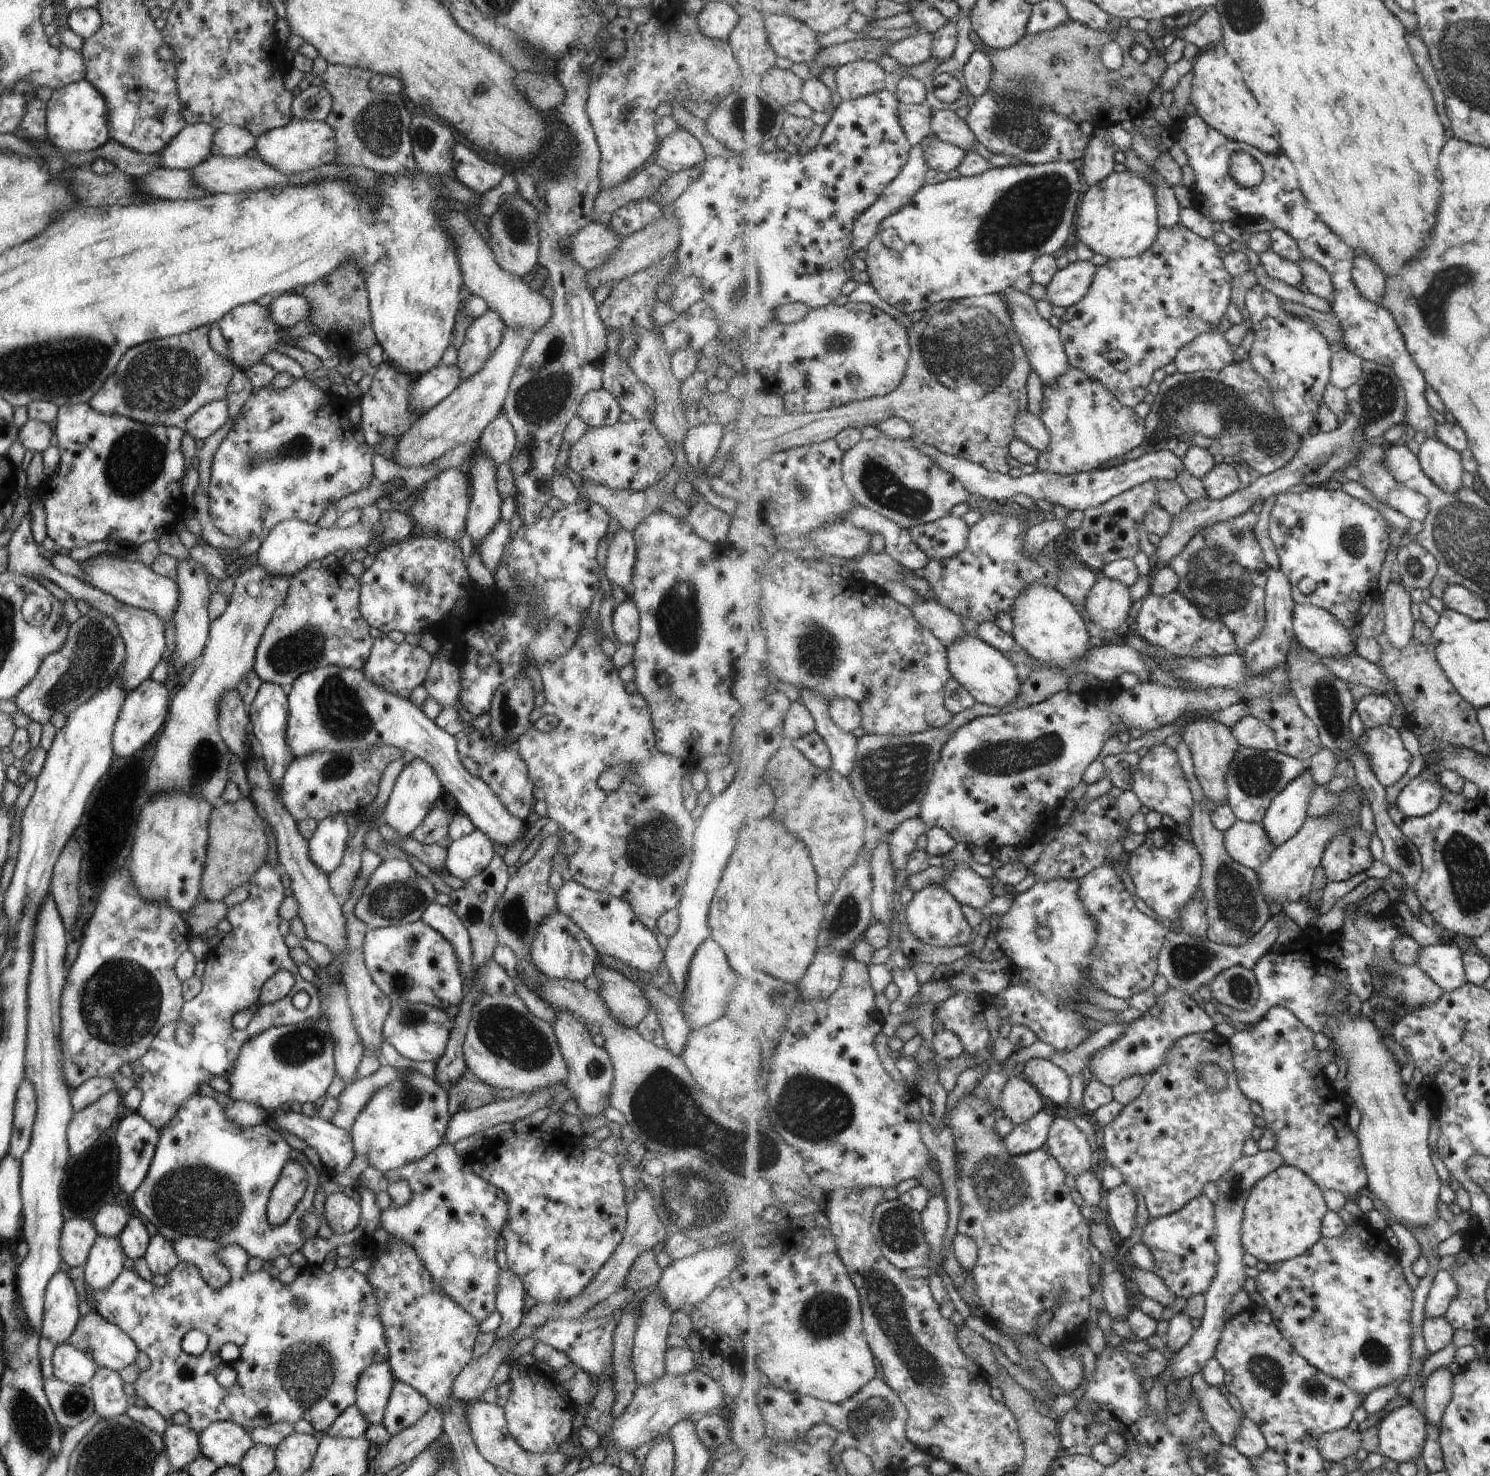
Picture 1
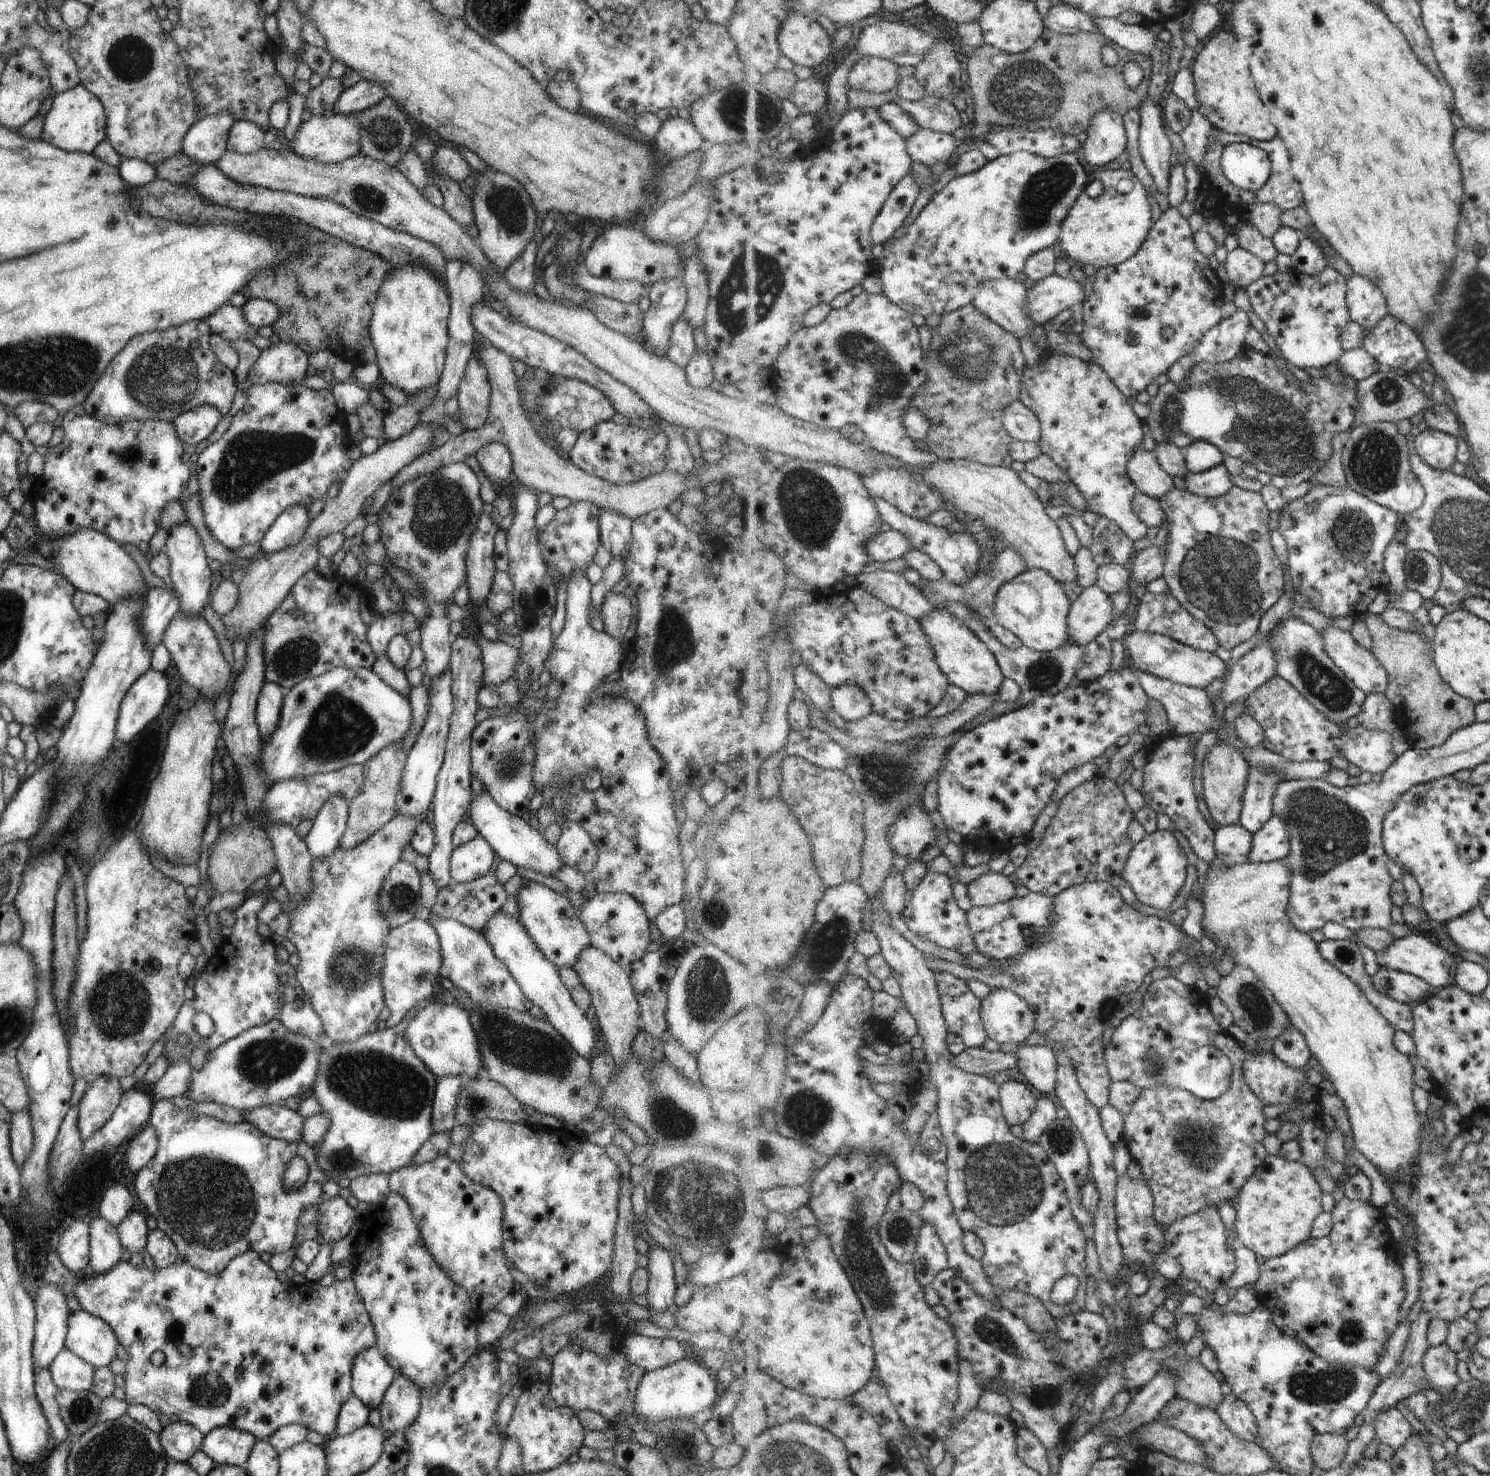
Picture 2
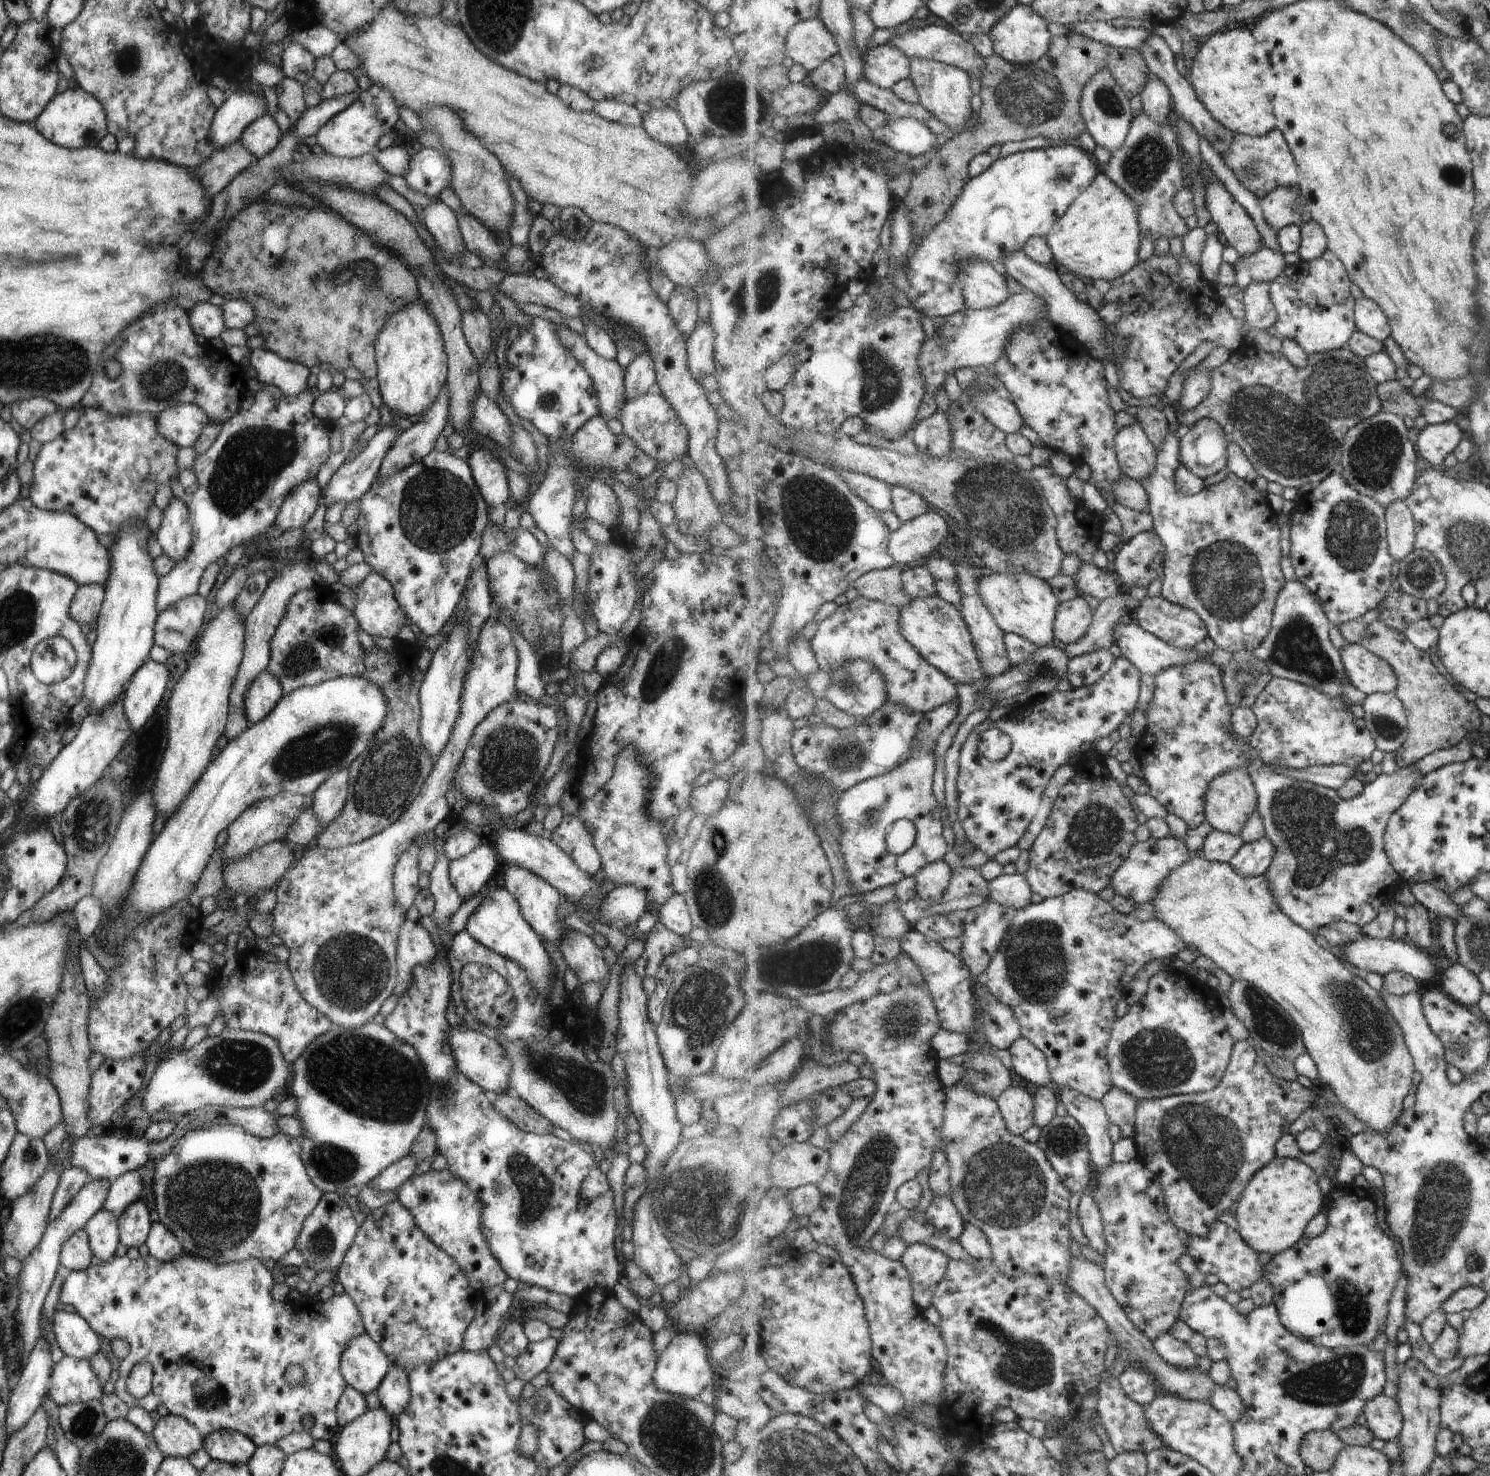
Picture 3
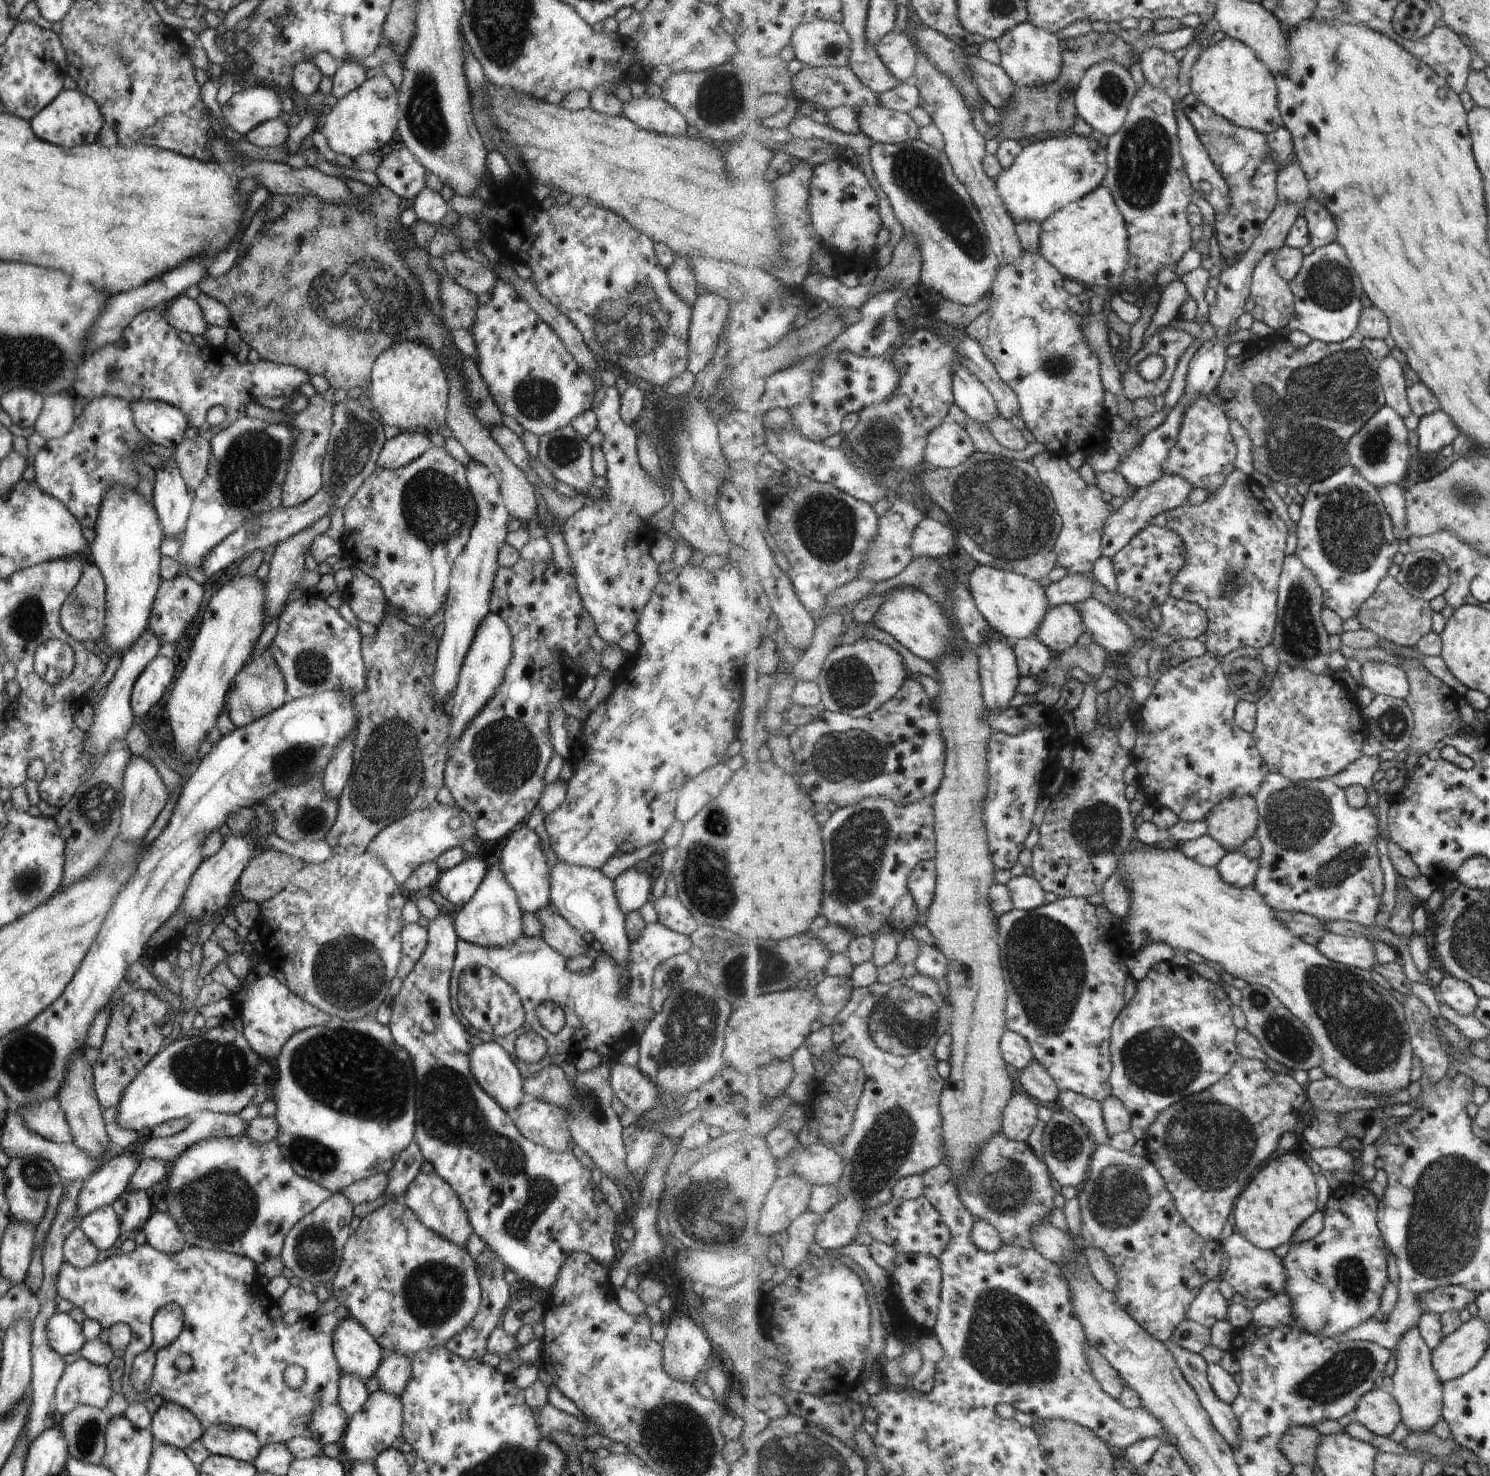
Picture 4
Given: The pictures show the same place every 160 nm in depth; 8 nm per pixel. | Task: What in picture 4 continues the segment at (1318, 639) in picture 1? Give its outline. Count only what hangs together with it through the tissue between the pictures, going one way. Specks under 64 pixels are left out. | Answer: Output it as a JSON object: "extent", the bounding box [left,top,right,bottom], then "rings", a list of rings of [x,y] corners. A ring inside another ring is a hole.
{"extent":[1361,663,1411,699],"rings":[[[1387,663],[1361,664],[1361,686],[1367,687],[1375,695],[1387,695],[1398,699],[1405,699],[1411,694],[1410,680],[1407,673]]]}

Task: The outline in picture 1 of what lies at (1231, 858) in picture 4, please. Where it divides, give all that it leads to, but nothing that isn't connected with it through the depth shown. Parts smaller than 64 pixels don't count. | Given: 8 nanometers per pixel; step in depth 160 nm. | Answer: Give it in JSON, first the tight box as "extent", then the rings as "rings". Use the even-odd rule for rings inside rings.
{"extent":[1261,766,1319,848],"rings":[[[1310,766],[1306,773],[1299,775],[1284,791],[1281,791],[1281,794],[1273,799],[1261,822],[1275,848],[1291,840],[1304,827],[1305,821],[1308,819],[1311,796],[1319,786],[1314,780],[1312,772]]]}

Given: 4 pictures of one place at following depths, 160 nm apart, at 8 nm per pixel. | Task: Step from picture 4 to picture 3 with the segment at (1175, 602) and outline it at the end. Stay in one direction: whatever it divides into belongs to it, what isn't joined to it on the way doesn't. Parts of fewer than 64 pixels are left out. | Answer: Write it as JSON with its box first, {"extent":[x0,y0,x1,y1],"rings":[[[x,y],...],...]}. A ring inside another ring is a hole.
{"extent":[1136,593,1209,649],"rings":[[[1163,593],[1158,597],[1147,597],[1136,610],[1139,625],[1147,632],[1153,633],[1161,640],[1175,645],[1180,649],[1197,649],[1209,637],[1207,623],[1195,612],[1186,606],[1167,600]]]}

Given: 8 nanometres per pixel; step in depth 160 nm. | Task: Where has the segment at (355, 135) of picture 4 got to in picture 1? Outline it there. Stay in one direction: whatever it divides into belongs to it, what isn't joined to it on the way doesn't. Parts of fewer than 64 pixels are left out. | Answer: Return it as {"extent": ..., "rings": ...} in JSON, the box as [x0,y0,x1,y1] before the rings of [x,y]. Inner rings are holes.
{"extent":[255,119,334,173],"rings":[[[293,119],[282,127],[275,127],[255,137],[256,155],[270,167],[284,173],[300,173],[326,165],[334,160],[334,130],[325,121]]]}

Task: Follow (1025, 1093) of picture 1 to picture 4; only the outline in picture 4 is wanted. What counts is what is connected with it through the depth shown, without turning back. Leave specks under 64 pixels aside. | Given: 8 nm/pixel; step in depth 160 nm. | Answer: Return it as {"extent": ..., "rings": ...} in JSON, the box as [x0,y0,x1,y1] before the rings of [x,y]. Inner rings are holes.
{"extent":[1002,1093,1039,1143],"rings":[[[1015,1093],[1005,1107],[1002,1132],[1011,1140],[1026,1143],[1039,1122],[1039,1105],[1029,1094]]]}

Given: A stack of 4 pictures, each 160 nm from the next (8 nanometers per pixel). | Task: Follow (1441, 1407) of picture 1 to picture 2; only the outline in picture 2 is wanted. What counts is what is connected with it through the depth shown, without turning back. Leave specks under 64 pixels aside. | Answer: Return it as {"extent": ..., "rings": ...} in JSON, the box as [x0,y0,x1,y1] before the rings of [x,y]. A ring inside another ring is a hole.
{"extent":[1424,1341,1461,1400],"rings":[[[1447,1341],[1436,1347],[1429,1347],[1424,1358],[1424,1367],[1432,1388],[1448,1400],[1448,1394],[1461,1382],[1457,1374],[1457,1354]]]}

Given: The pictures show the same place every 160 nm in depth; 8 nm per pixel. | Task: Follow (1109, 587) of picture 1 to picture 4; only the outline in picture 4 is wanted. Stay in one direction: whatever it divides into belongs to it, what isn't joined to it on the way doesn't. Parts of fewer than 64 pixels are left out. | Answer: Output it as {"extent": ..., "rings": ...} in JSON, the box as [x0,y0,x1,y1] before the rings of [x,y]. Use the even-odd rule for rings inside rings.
{"extent":[1035,604,1085,654],"rings":[[[1064,604],[1049,608],[1035,638],[1056,654],[1062,654],[1075,647],[1085,630],[1080,610],[1075,605]]]}

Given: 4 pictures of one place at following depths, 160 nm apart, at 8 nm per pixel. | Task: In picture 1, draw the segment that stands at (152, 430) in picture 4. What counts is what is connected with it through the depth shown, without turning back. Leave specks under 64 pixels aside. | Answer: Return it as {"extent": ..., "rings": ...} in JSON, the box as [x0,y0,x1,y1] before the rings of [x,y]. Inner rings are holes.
{"extent":[184,400,228,443],"rings":[[[226,400],[211,401],[200,406],[185,420],[184,430],[191,438],[200,443],[214,430],[217,430],[227,420],[227,417],[228,406]]]}

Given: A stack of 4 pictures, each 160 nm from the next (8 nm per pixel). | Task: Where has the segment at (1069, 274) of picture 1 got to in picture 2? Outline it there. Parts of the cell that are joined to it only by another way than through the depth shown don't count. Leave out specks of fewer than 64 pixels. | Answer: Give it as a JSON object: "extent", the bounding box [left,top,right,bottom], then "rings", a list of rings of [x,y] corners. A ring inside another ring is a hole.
{"extent":[1028,274,1085,325],"rings":[[[1054,274],[1053,276],[1044,278],[1041,282],[1034,283],[1028,289],[1028,314],[1037,325],[1044,325],[1049,320],[1053,320],[1059,312],[1063,312],[1063,310],[1073,308],[1075,304],[1079,304],[1085,298],[1085,290],[1083,290],[1083,287],[1069,276],[1062,278]]]}

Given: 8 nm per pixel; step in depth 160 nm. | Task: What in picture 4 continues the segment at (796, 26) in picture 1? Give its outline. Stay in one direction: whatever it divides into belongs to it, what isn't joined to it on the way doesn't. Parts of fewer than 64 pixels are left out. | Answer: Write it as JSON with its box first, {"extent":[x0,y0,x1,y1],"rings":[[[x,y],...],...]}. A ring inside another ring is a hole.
{"extent":[790,20,852,67],"rings":[[[819,20],[796,28],[790,44],[804,66],[849,67],[852,40],[843,23]]]}

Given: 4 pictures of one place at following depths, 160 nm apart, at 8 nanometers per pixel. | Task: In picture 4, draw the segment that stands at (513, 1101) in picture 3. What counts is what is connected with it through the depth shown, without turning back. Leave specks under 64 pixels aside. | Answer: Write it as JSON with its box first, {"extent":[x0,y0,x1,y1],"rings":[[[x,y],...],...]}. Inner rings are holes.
{"extent":[515,1098,572,1153],"rings":[[[525,1098],[515,1112],[516,1127],[528,1141],[556,1153],[572,1149],[569,1145],[572,1138],[566,1124],[566,1112],[561,1107],[535,1098]]]}

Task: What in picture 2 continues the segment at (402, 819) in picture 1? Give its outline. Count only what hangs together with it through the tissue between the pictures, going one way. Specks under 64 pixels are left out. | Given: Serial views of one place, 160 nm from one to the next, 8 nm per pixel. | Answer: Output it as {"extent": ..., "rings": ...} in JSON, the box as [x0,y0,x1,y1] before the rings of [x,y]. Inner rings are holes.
{"extent":[394,668,453,817],"rings":[[[447,668],[438,677],[432,678],[428,691],[429,709],[425,722],[420,726],[416,739],[407,751],[400,780],[400,787],[394,803],[396,814],[414,817],[429,812],[430,802],[436,785],[436,774],[442,765],[449,717],[453,712],[452,694],[450,684],[452,678]]]}

